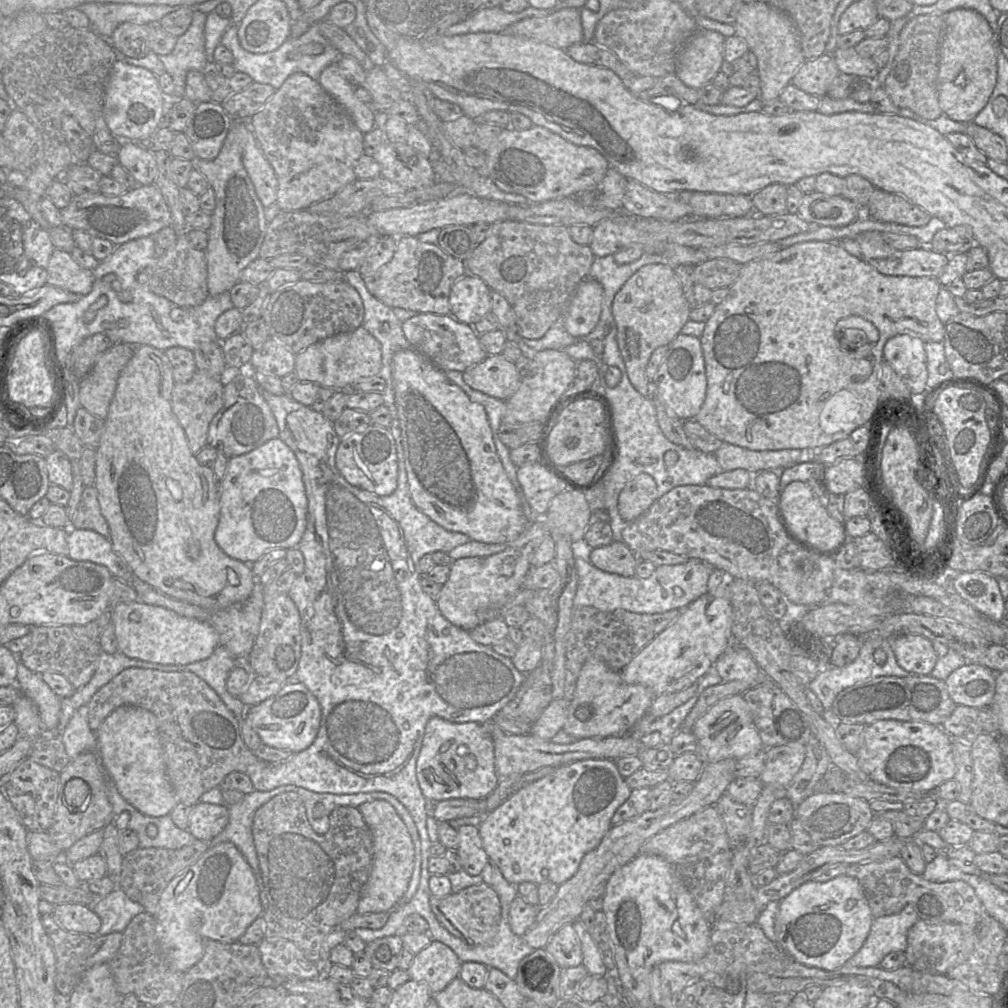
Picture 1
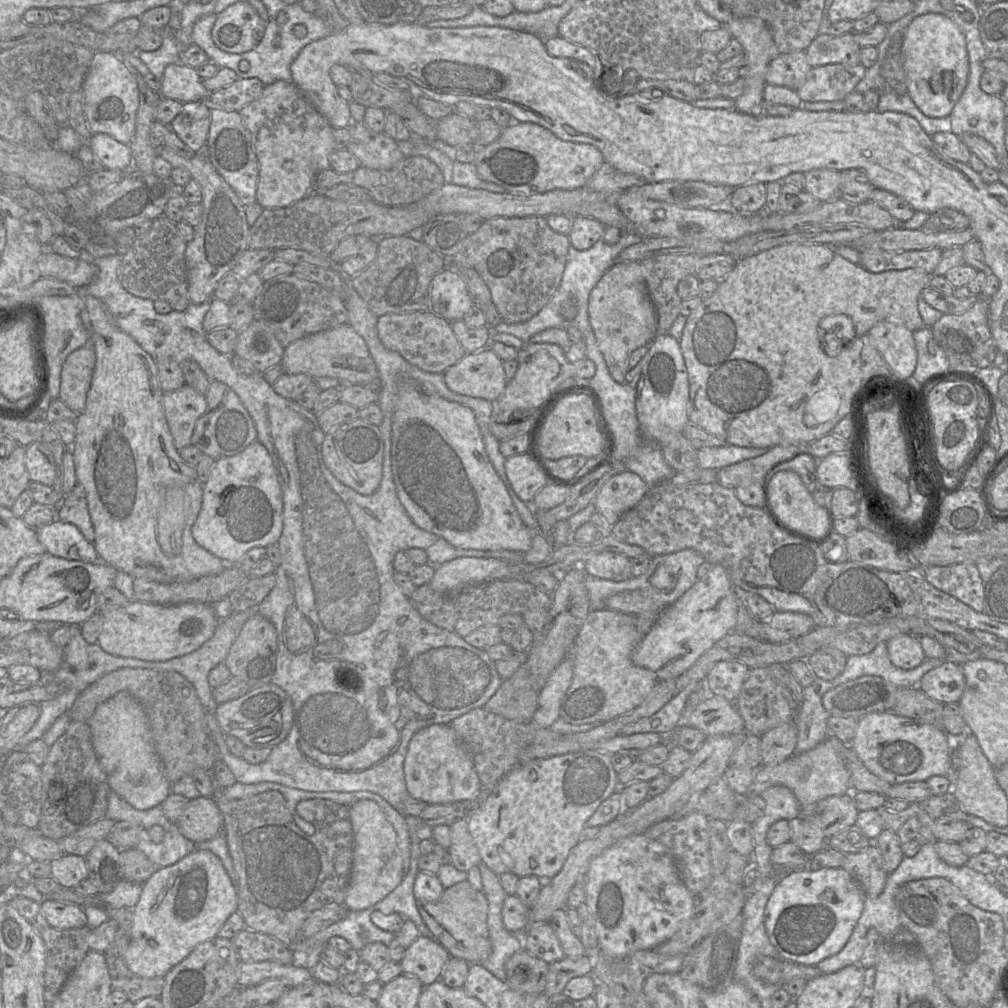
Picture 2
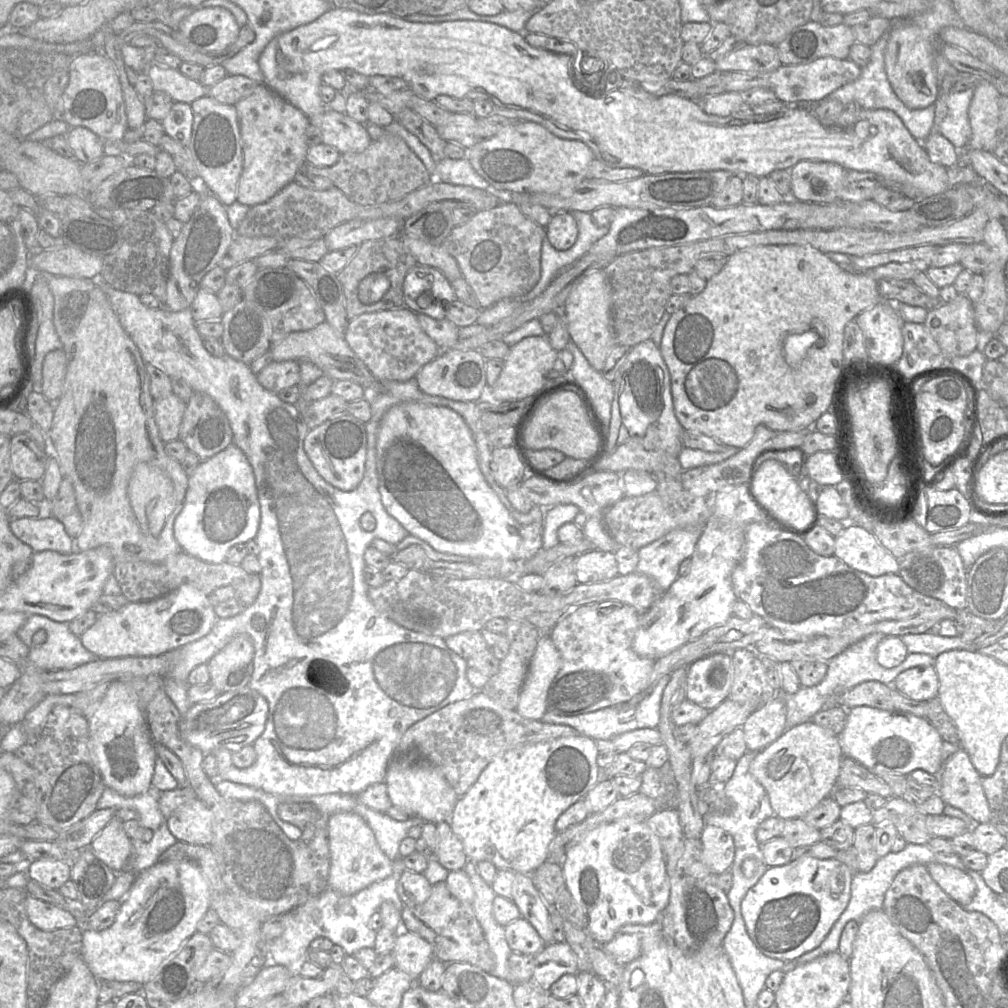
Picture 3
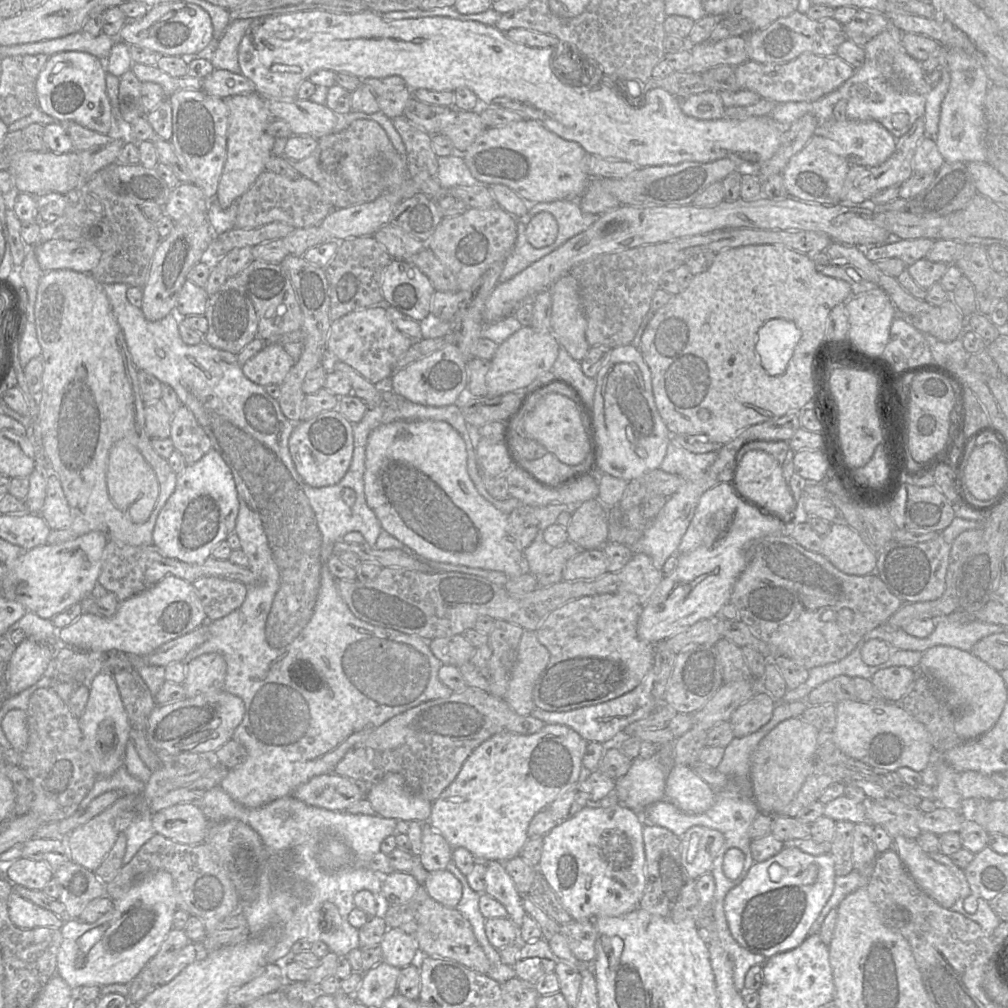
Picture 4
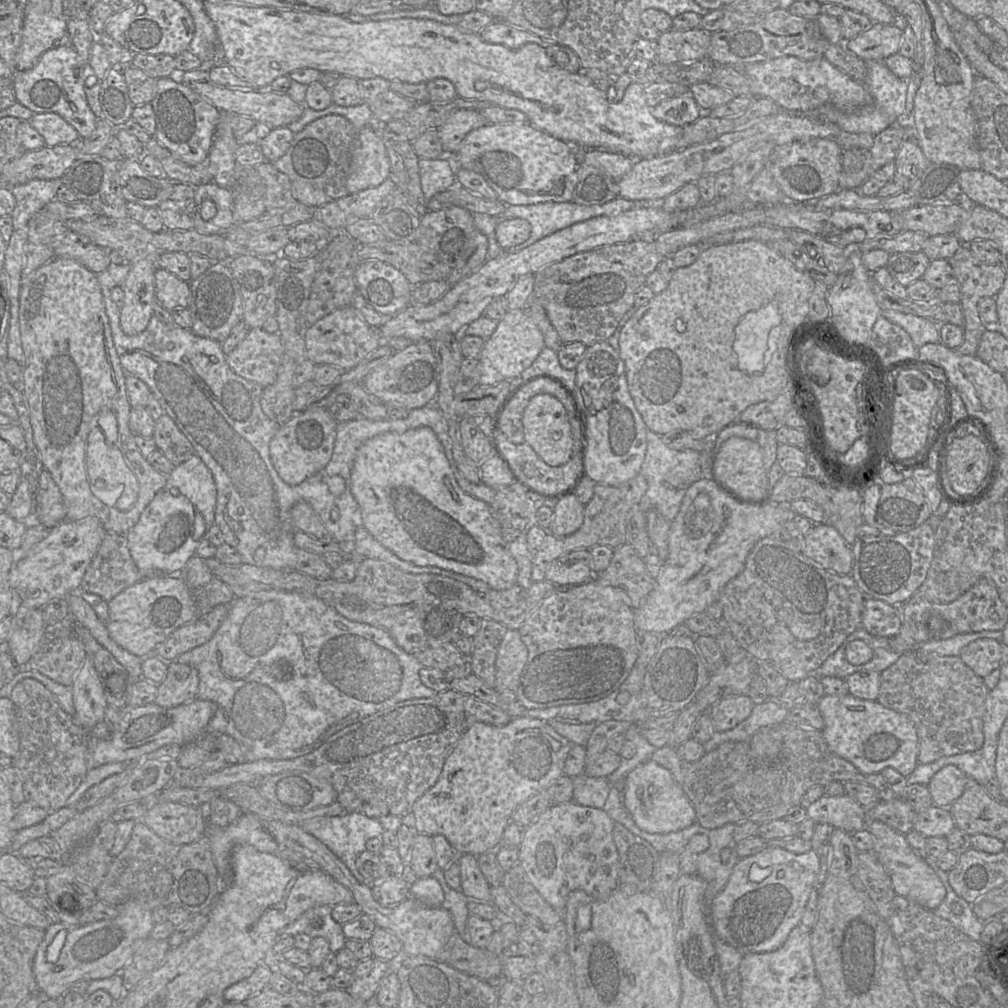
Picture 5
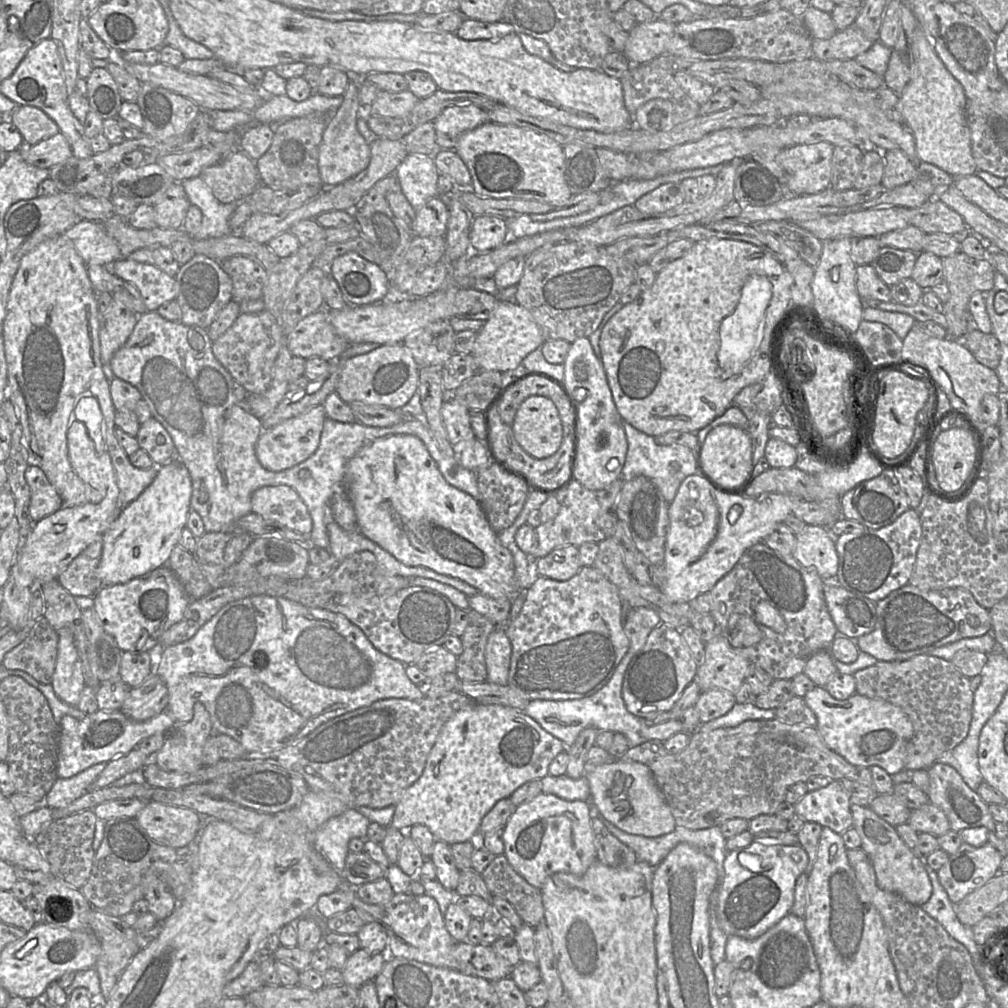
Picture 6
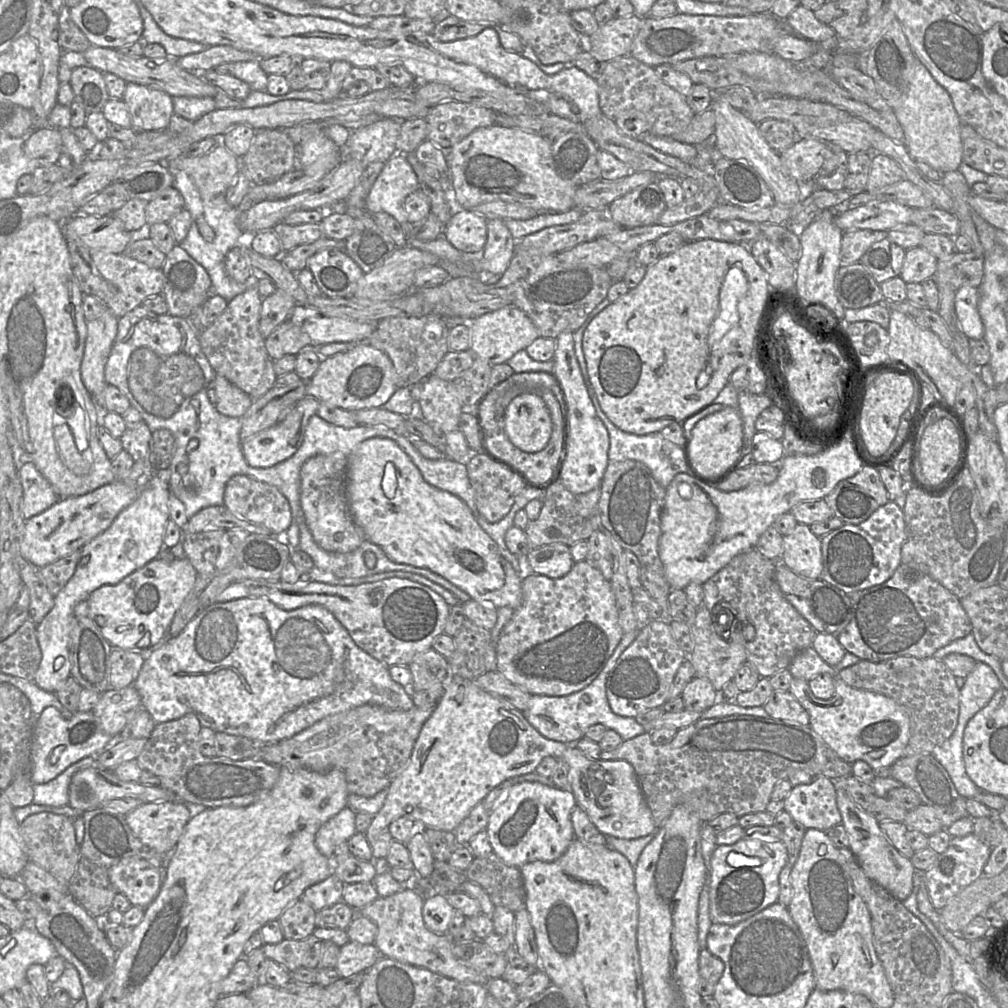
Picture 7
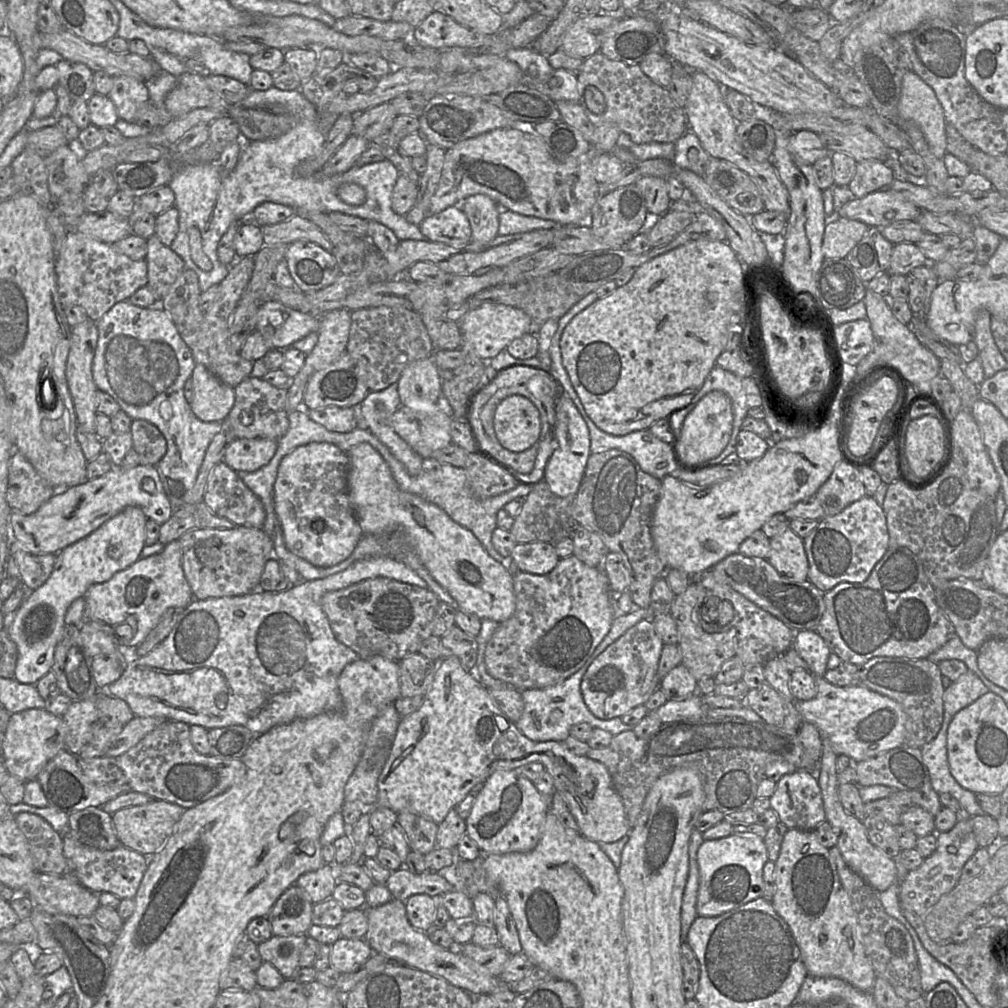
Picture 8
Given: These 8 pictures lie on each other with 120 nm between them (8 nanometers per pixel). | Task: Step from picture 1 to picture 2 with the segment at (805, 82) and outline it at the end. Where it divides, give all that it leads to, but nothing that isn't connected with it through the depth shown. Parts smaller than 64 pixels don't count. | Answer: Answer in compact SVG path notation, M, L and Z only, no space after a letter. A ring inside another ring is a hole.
M804 51L780 53L769 64L766 83L796 91L804 84L811 69Z

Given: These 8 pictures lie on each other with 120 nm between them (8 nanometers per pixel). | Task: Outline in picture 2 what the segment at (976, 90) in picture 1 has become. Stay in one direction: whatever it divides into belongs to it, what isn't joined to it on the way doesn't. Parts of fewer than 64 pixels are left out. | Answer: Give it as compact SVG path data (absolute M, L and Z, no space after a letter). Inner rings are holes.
M941 13L917 16L903 35L902 60L908 96L927 116L948 117L961 98L969 78L966 38L960 27Z

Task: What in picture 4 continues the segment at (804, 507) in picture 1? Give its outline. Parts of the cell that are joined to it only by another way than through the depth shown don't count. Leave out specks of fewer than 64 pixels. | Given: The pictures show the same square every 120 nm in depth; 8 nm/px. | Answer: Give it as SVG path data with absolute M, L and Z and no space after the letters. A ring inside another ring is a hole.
M762 450L747 451L738 460L734 475L737 487L743 494L786 521L795 522L796 501L783 477L781 466L772 455Z

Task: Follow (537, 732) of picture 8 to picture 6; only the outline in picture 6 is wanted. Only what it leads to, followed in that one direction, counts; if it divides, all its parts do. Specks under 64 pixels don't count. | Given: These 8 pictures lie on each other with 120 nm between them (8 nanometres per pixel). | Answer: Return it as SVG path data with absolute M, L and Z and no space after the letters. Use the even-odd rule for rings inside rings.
M629 648L608 683L592 696L571 700L531 700L523 712L538 722L548 733L561 740L565 747L572 746L580 732L589 727L621 733L627 738L629 747L642 744L647 741L644 727L648 723L630 713L622 698L624 673L636 652Z

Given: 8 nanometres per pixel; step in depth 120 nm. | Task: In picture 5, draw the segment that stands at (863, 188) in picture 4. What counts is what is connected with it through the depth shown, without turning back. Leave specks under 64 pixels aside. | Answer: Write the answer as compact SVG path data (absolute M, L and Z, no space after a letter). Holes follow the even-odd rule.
M890 126L874 135L870 149L842 148L841 189L856 190L879 168L895 160L897 152L908 138L902 126Z

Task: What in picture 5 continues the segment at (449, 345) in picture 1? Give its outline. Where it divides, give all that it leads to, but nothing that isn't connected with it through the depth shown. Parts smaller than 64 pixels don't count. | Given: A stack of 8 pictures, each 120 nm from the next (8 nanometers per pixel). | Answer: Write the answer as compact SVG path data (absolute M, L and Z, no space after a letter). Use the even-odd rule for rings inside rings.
M352 306L336 309L311 325L305 334L306 358L316 365L332 365L341 370L356 367L382 344L377 327L368 324Z

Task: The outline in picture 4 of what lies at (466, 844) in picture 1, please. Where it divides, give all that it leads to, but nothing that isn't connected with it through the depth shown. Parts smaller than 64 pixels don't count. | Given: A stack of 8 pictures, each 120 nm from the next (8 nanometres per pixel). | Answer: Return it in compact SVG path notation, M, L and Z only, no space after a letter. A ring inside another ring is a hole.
M423 826L419 861L429 872L446 870L452 862L453 847L431 826Z

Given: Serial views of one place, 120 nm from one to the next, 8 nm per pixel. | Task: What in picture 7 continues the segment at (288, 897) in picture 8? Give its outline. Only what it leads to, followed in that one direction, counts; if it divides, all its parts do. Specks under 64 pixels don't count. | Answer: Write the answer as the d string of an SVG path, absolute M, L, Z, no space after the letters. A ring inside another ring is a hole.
M303 899L291 904L278 918L283 936L288 940L309 938L314 929L316 911Z

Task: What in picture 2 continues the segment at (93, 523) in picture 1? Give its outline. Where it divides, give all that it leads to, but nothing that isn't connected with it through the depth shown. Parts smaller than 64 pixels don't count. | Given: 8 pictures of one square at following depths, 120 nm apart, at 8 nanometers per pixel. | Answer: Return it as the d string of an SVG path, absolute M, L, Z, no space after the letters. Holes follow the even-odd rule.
M77 483L67 493L62 505L56 508L56 518L75 525L87 541L94 541L95 532L88 511L85 489L81 484Z

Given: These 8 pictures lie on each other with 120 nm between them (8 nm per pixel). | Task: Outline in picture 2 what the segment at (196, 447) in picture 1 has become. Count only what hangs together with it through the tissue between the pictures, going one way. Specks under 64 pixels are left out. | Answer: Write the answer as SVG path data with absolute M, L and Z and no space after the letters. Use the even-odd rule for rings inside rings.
M185 385L164 393L162 405L175 447L190 446L196 422L207 408L205 395Z

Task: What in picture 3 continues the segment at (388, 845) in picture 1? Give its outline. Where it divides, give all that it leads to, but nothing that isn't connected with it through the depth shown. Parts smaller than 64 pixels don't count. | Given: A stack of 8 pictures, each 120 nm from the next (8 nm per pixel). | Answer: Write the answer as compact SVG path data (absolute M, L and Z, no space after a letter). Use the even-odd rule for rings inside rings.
M345 812L330 815L328 840L330 852L328 884L332 890L351 896L392 874L393 861L381 850L372 829L360 815Z

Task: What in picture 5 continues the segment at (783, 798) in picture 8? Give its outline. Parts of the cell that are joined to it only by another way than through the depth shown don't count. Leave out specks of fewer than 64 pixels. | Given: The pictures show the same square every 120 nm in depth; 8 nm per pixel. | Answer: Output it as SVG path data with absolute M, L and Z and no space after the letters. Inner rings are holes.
M824 795L806 808L808 818L847 833L861 831L867 824L866 809L848 795Z

